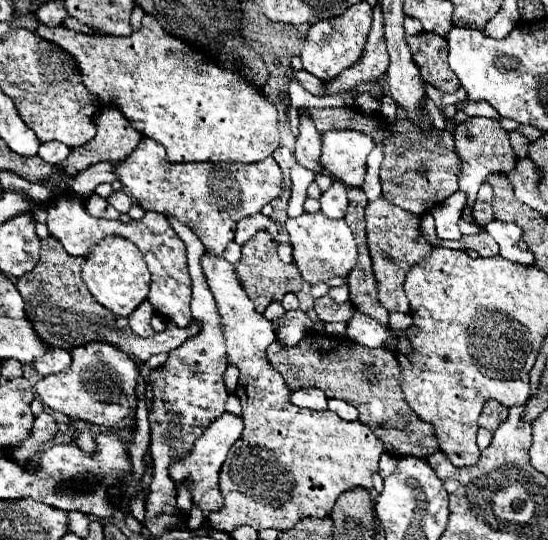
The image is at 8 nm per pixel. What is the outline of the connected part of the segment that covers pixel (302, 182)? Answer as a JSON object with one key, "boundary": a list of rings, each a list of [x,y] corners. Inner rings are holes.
{"boundary":[[[294,165],[290,169],[290,179],[292,179],[292,195],[290,195],[290,201],[288,201],[288,207],[286,207],[286,213],[288,217],[296,217],[296,215],[302,215],[304,213],[304,199],[306,199],[306,187],[314,181],[314,173],[300,167],[300,165]]]}

